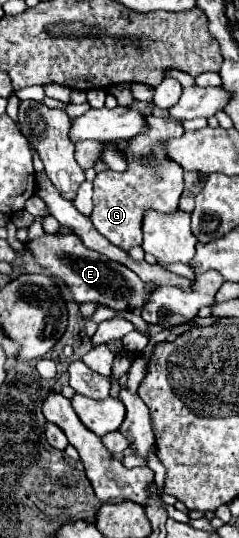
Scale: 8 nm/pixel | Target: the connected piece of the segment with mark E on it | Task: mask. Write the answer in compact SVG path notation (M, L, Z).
M57 233L57 235L41 235L35 239L25 241L27 251L35 259L35 263L41 265L43 271L47 271L51 277L59 279L69 291L71 297L77 303L103 303L113 309L137 309L143 307L147 301L145 283L139 279L137 273L127 269L125 265L119 265L117 261L111 261L109 257L103 257L101 253L95 253L91 249L85 249L83 241L75 237L75 233Z

